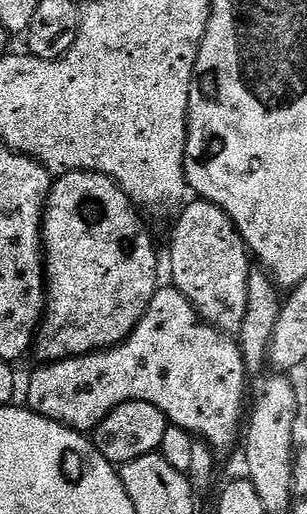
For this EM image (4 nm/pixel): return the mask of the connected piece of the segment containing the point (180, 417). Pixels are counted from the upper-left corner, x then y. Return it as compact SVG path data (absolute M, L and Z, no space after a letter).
M173 287L159 288L138 326L114 348L86 353L82 357L69 357L63 361L42 363L37 367L39 369L31 375L30 382L24 385L25 404L32 412L75 429L77 433L89 434L117 405L143 401L152 403L152 407L160 407L169 424L205 441L219 454L228 452L237 441L239 444L244 402L248 397L248 374L238 342L233 336L203 321L194 309L194 304Z

